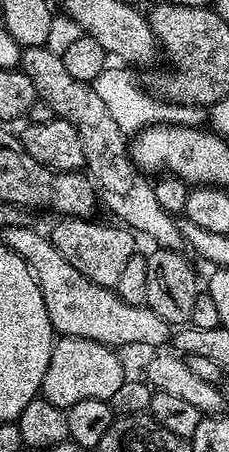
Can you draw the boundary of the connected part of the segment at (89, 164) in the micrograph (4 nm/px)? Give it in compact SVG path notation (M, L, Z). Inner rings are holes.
M28 46L22 52L20 67L36 84L39 99L46 102L54 115L68 120L76 132L80 132L80 144L84 144L85 173L92 179L100 202L115 214L121 225L134 231L135 235L147 234L155 247L181 251L184 241L175 215L164 212L156 200L154 182L130 160L128 138L112 120L107 105L96 96L91 83L74 79L64 68L61 53L50 51L46 46Z

